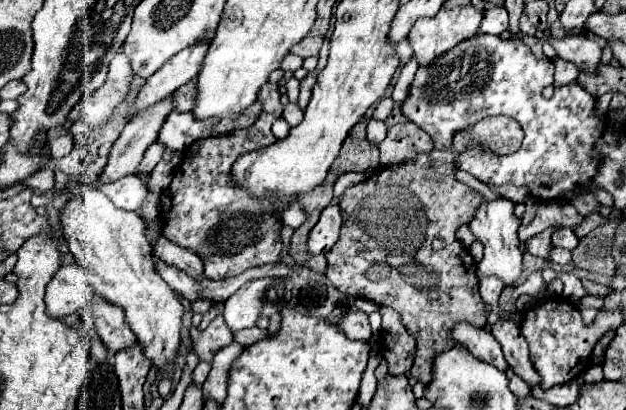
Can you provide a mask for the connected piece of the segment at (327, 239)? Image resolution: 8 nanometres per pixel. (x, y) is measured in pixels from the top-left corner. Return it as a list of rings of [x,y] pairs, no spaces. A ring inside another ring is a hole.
[[[337,204],[327,206],[321,212],[319,222],[309,232],[309,238],[307,238],[307,250],[309,250],[309,254],[327,254],[331,250],[331,246],[339,238],[341,224],[343,224],[343,218],[341,218],[339,206]]]

